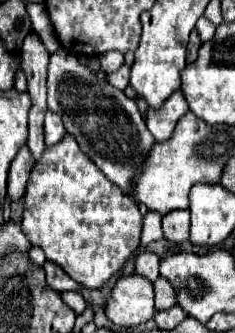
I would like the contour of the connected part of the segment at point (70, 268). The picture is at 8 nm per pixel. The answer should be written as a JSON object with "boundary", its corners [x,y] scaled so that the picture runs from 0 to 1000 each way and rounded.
{"boundary":[[[281,402],[238,438],[187,450],[179,480],[145,498],[128,547],[102,589],[102,643],[94,643],[94,697],[136,739],[187,751],[196,781],[272,805],[272,817],[340,847],[357,865],[434,865],[562,769],[596,733],[604,643],[570,601],[553,601],[502,559],[485,559],[417,498],[340,450],[315,408]]]}

